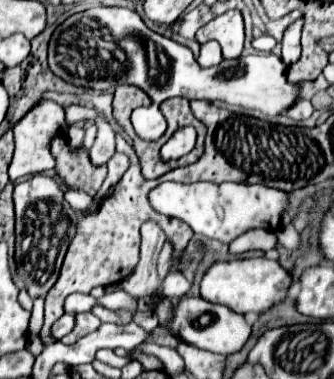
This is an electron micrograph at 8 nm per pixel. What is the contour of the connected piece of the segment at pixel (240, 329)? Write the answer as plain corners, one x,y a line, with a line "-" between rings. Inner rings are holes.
185,296
179,302
179,306
175,308
175,318
171,320
169,328
183,342
197,346
201,350
209,350
209,352
217,352
217,354
225,354
225,356
239,352
251,336
251,324
245,320
245,316
229,310
227,306
213,304
213,302
207,302
203,298
193,298
193,296
-
203,316
207,316
207,324
199,322

